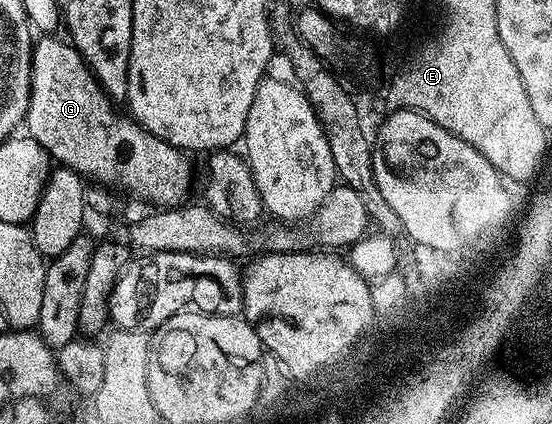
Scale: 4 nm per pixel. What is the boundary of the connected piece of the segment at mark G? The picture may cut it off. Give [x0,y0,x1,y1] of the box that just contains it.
[23,34,192,206]

